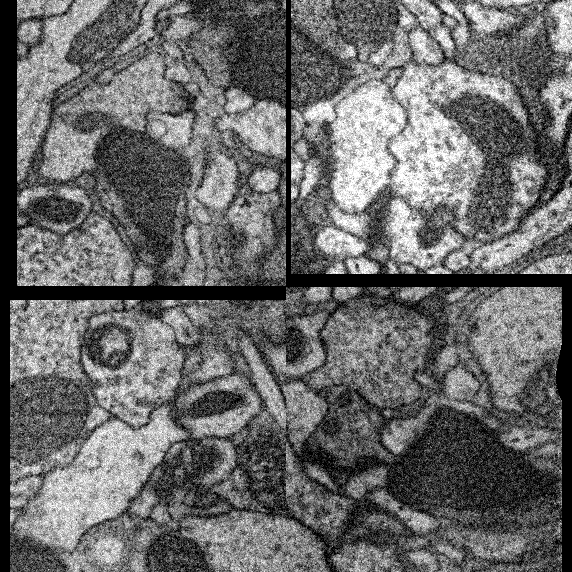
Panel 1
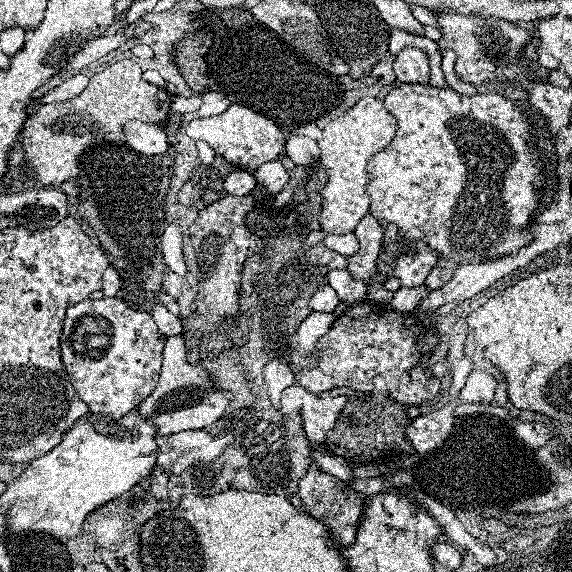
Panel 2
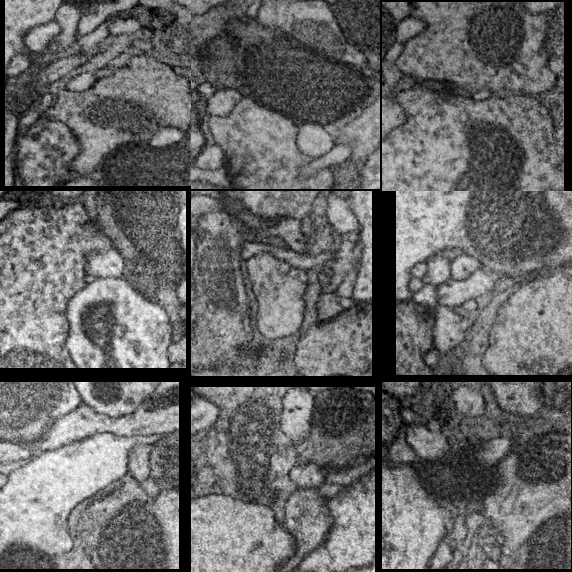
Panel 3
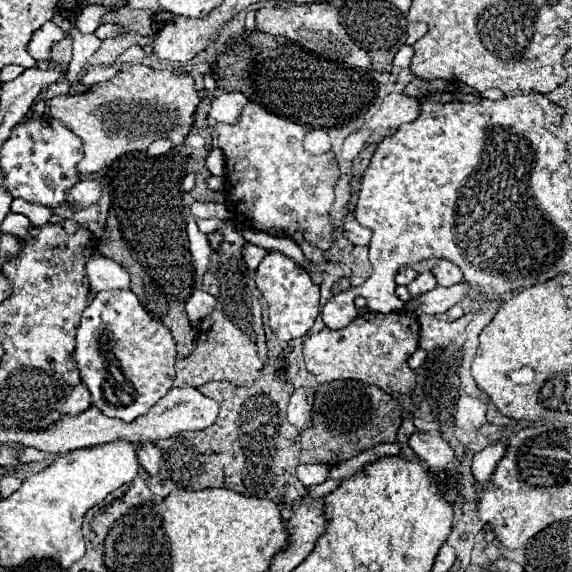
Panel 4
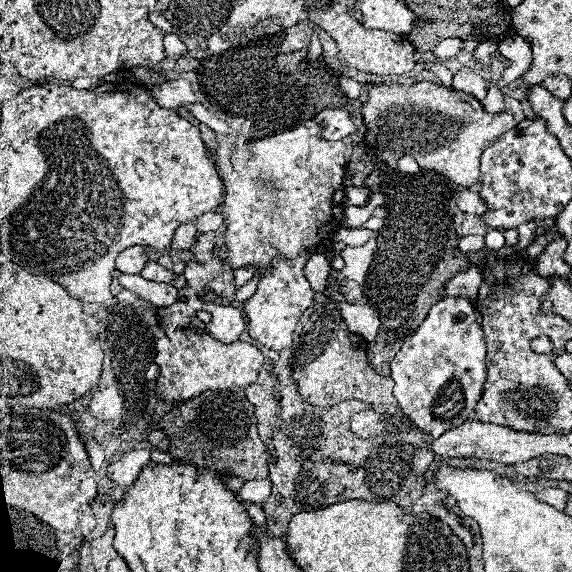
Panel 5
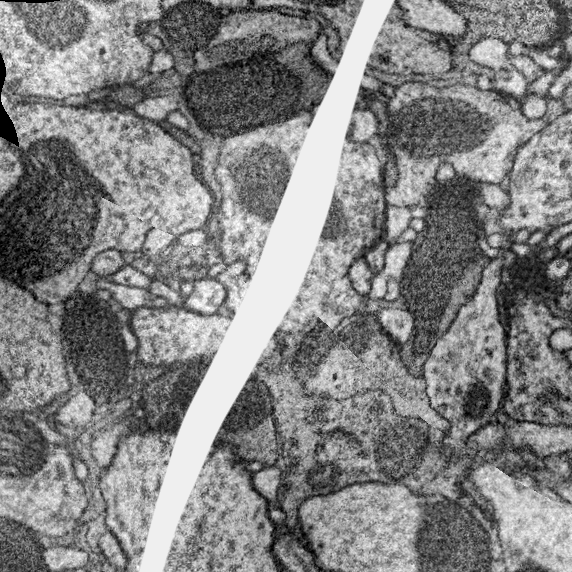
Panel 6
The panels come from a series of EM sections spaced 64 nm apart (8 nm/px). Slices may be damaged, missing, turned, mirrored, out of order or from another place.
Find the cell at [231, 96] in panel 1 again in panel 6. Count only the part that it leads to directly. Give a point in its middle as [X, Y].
[362, 124]

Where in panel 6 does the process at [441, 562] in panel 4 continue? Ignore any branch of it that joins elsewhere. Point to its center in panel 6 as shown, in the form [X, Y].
[108, 545]

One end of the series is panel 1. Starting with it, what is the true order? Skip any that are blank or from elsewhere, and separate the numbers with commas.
1, 2, 3, 4, 5, 6

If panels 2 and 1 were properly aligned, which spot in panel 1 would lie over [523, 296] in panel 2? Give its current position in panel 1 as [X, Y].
[522, 293]

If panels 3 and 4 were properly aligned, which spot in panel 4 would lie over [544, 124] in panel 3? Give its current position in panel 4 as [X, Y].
[552, 122]

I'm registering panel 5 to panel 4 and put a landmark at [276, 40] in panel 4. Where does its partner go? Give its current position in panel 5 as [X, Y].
[289, 54]

